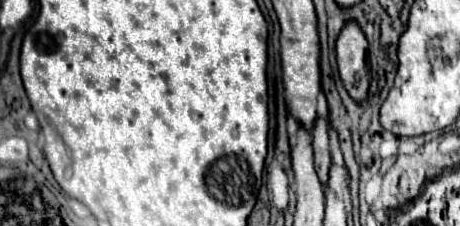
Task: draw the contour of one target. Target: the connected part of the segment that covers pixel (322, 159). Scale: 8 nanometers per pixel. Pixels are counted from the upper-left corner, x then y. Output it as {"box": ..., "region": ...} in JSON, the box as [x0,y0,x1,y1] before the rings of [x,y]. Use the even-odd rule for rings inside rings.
{"box":[312,118,330,188],"region":[[[318,118],[312,130],[312,148],[314,148],[314,164],[318,178],[326,188],[330,172],[330,134],[328,134],[328,122],[324,118]]]}

